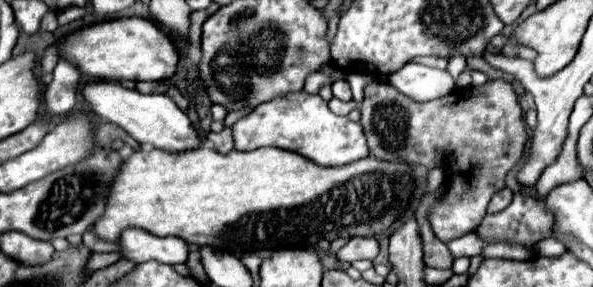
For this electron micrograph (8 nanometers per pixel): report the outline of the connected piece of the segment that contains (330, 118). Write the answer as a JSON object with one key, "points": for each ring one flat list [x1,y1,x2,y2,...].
{"points":[[293,92,253,108,245,118,237,120,231,126,231,132,235,150,277,146,283,150,299,152,321,166,343,166,369,154,361,124,351,122,347,116,333,114,321,96,313,96,307,92]]}

